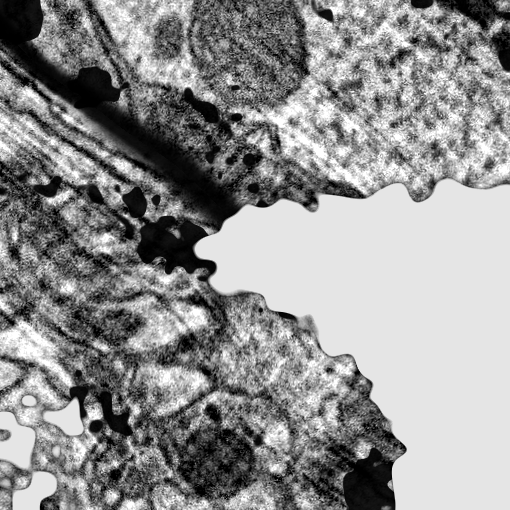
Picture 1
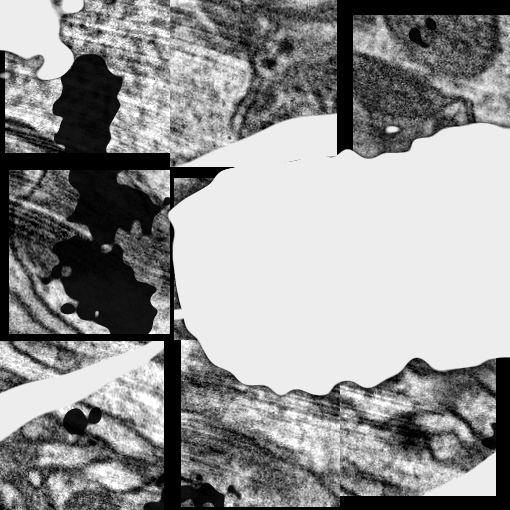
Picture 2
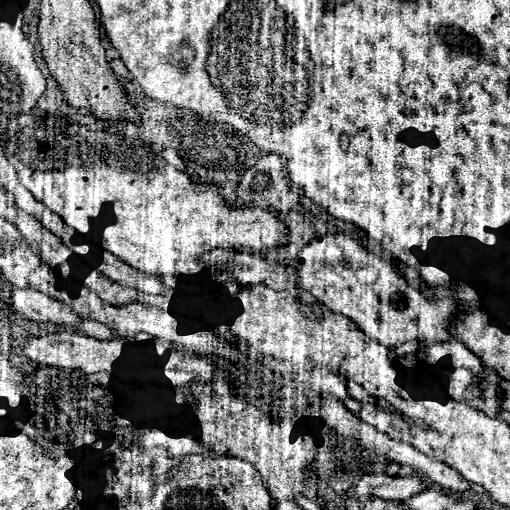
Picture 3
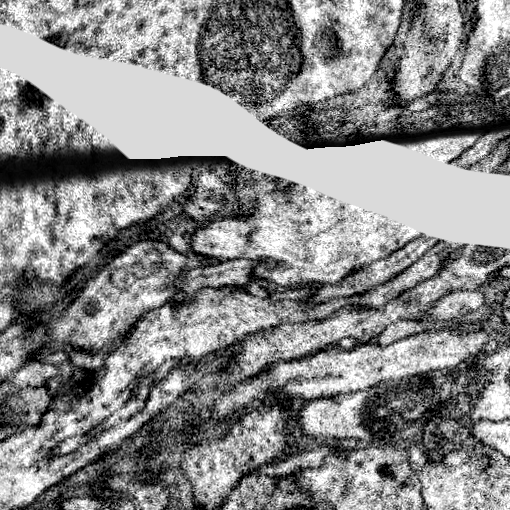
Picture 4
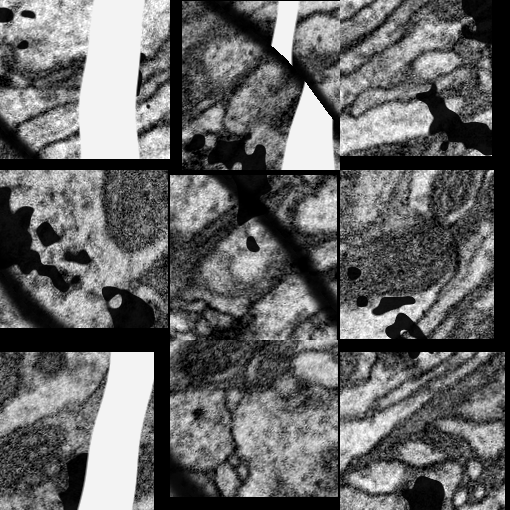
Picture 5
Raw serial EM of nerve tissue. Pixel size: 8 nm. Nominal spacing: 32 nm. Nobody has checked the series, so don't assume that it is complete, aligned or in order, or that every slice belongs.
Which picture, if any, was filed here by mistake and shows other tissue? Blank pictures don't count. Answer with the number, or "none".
none

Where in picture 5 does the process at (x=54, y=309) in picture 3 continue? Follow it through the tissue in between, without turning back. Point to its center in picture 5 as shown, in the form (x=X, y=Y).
(x=430, y=66)

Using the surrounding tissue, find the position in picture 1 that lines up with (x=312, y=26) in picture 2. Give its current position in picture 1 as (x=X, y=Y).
(x=169, y=370)

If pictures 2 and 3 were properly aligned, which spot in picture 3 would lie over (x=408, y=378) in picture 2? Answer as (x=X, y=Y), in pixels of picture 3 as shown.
(x=418, y=306)

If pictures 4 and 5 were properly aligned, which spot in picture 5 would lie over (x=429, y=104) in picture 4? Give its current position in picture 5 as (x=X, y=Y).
(x=377, y=237)

